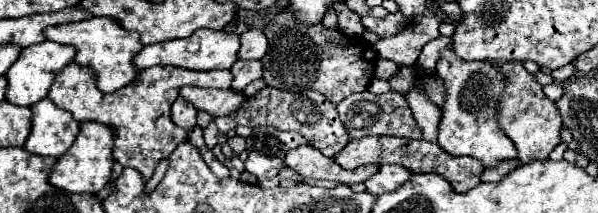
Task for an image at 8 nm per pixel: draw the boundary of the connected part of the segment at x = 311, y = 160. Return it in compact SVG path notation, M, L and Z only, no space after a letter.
M300 145L288 151L288 155L284 157L284 163L286 167L294 169L304 177L328 179L348 187L356 183L364 183L364 179L370 179L372 175L376 175L376 169L378 169L376 165L362 165L353 171L342 169L334 159L322 155L316 147L310 147L310 145Z

